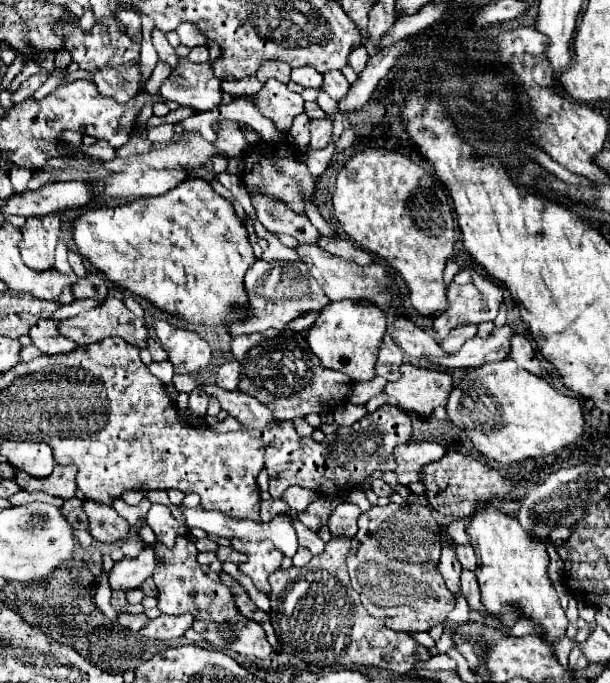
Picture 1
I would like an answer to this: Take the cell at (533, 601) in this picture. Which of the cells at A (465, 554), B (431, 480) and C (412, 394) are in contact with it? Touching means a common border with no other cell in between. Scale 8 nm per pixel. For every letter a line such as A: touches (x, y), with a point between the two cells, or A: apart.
A: touches (476, 556)
B: touches (476, 506)
C: apart

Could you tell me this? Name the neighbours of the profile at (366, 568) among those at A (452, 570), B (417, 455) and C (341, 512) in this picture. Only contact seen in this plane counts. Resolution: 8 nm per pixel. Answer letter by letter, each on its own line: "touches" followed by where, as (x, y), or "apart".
A: touches (441, 573)
B: apart
C: touches (357, 526)

